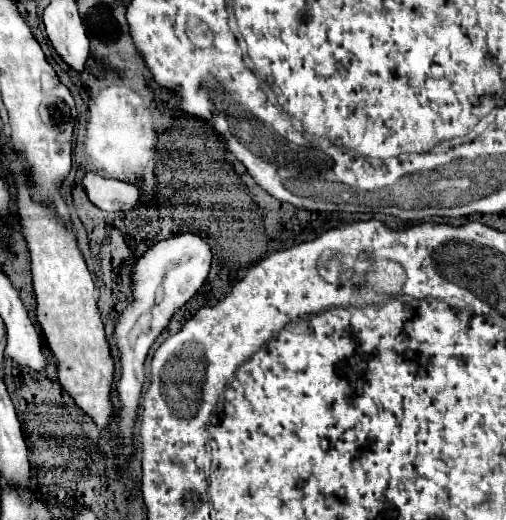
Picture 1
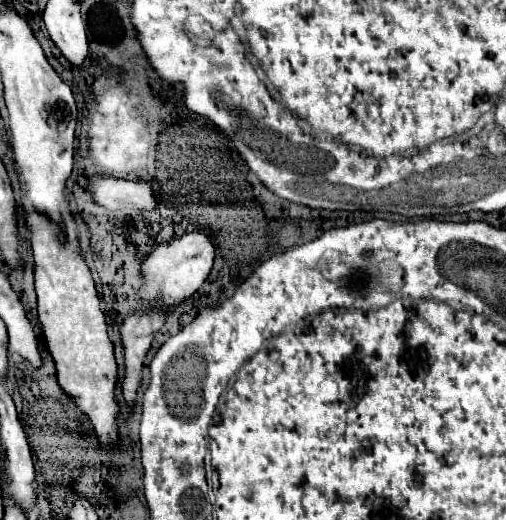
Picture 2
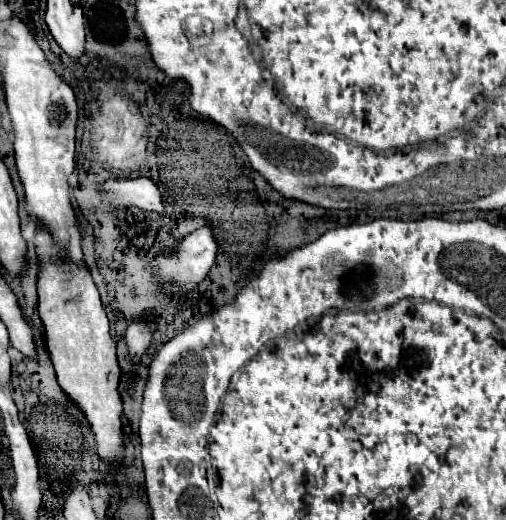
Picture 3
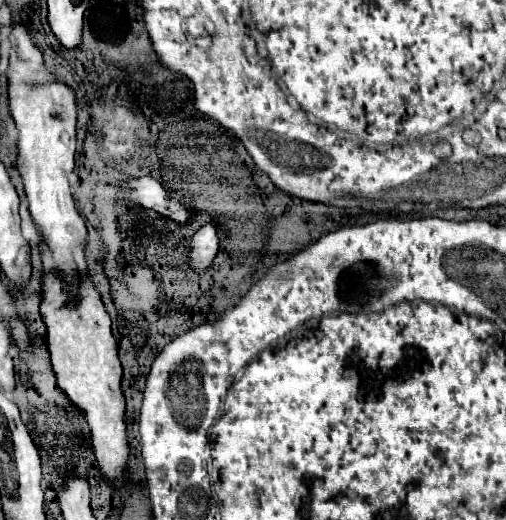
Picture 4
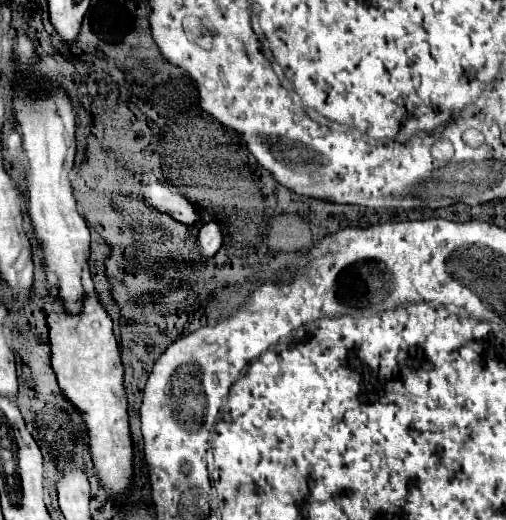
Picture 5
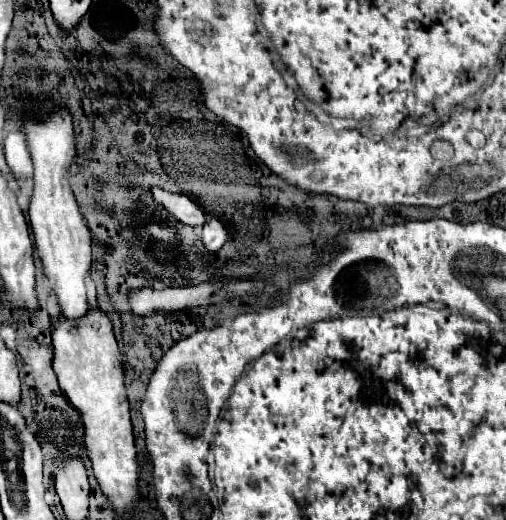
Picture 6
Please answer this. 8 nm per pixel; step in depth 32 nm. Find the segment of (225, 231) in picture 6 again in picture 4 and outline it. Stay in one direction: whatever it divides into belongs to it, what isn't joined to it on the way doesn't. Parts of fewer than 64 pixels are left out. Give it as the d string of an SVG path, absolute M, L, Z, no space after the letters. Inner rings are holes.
M204 224L192 238L190 238L190 248L192 248L192 256L190 256L190 262L188 266L194 270L194 272L204 272L218 248L220 248L220 236L218 236L218 228L216 224Z

